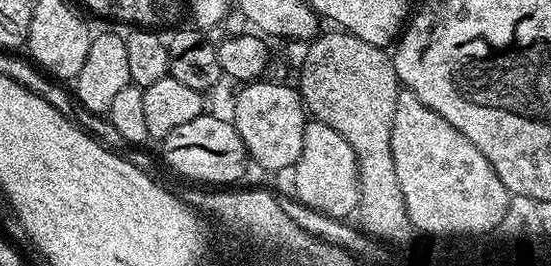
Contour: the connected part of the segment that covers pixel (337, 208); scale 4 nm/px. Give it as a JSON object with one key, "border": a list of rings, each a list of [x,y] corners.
{"border":[[[316,120],[306,121],[303,132],[303,146],[299,160],[291,167],[293,190],[296,201],[323,216],[348,219],[359,204],[359,180],[357,179],[357,161],[347,140],[339,136],[333,128]]]}

